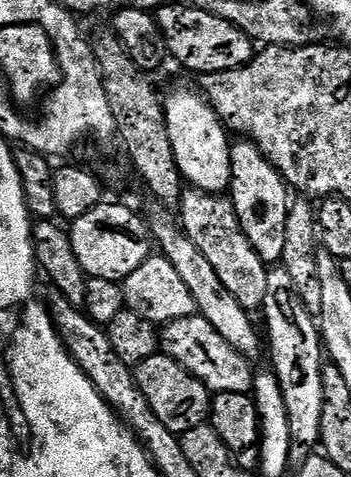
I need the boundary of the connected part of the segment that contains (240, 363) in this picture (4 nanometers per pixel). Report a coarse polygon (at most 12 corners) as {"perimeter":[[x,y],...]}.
{"perimeter":[[198,313],[166,324],[159,351],[213,393],[246,395],[252,364]]}

